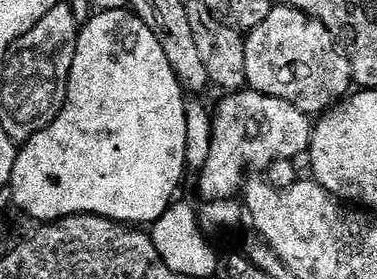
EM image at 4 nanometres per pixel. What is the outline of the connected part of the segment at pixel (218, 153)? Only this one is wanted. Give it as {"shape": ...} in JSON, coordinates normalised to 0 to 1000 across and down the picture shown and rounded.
{"shape":[[[629,326],[594,351],[584,427],[578,412],[562,437],[554,566],[525,620],[536,710],[565,720],[602,720],[645,681],[647,602],[706,613],[729,577],[769,577],[793,548],[820,545],[833,459],[820,409],[703,333]]]}

